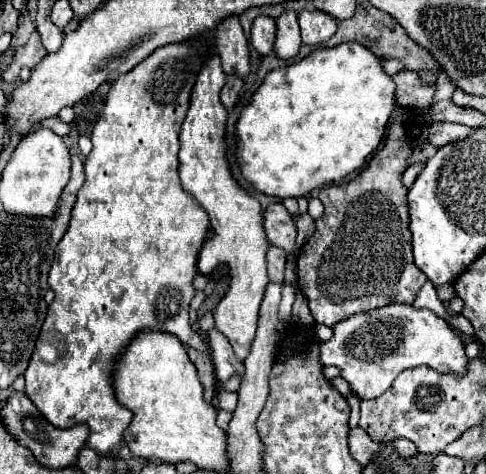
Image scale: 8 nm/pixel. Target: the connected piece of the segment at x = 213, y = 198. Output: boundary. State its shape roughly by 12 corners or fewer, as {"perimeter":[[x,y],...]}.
{"perimeter":[[217,52],[179,135],[179,176],[211,218],[201,256],[231,282],[215,326],[245,360],[269,282],[259,200],[233,178]]}

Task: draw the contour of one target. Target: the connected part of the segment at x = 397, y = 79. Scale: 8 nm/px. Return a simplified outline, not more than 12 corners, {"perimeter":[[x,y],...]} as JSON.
{"perimeter":[[413,70],[393,76],[403,108],[427,110],[435,86]]}

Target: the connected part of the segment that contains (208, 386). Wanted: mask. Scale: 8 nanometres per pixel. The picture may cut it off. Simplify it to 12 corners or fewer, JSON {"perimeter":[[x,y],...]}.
{"perimeter":[[189,348],[189,358],[199,372],[203,398],[211,402],[217,378],[211,356]]}

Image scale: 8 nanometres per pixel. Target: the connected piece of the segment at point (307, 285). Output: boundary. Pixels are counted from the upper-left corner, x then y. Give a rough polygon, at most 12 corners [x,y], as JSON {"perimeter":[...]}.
{"perimeter":[[399,112],[355,180],[319,192],[297,284],[317,324],[413,304]]}

